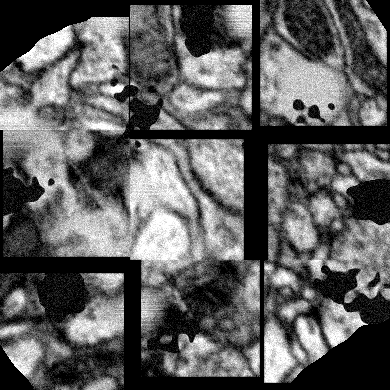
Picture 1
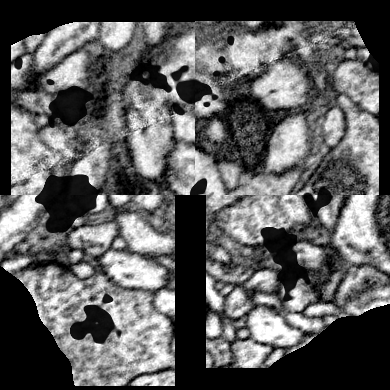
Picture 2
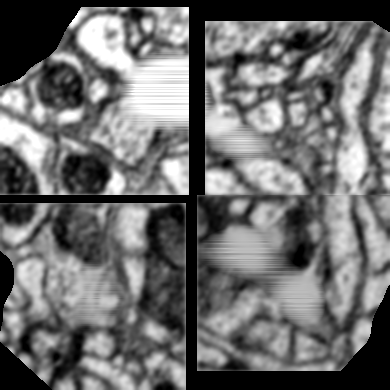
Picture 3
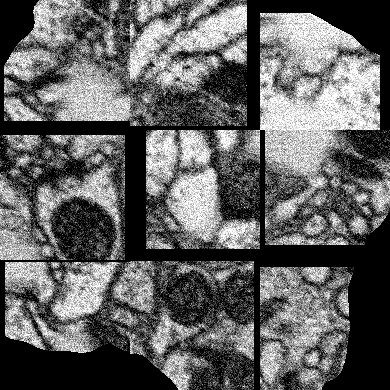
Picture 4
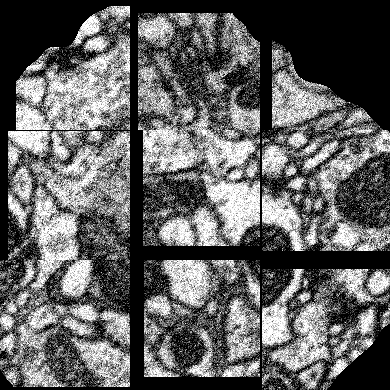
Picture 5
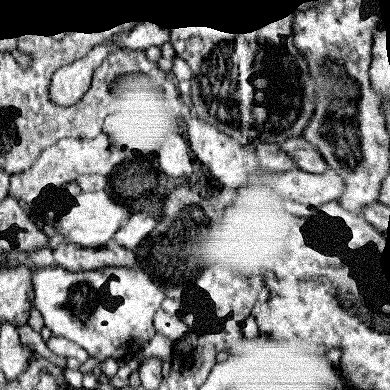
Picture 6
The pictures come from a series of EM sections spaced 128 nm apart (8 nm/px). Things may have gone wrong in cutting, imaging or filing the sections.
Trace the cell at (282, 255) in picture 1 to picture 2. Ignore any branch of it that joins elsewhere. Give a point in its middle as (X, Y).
(92, 241)

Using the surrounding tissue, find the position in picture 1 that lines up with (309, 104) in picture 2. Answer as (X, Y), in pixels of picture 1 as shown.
(93, 123)

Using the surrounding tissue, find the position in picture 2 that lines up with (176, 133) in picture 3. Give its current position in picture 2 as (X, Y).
(234, 202)

